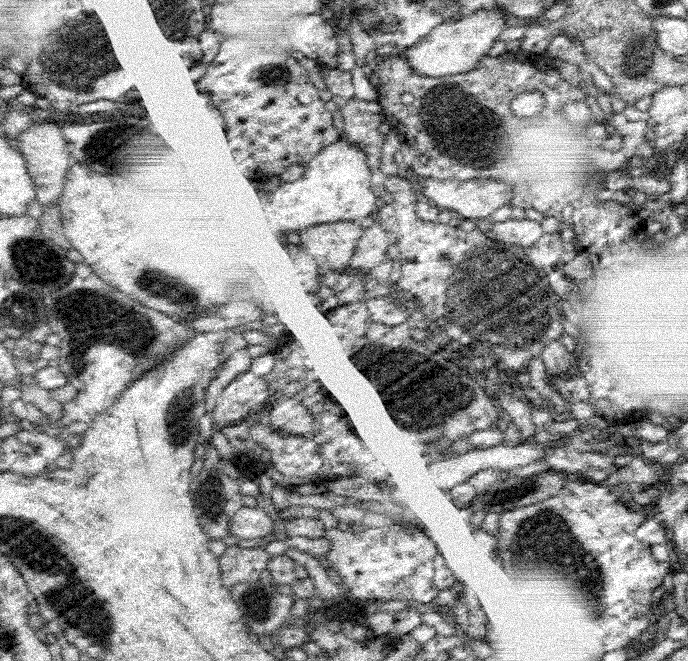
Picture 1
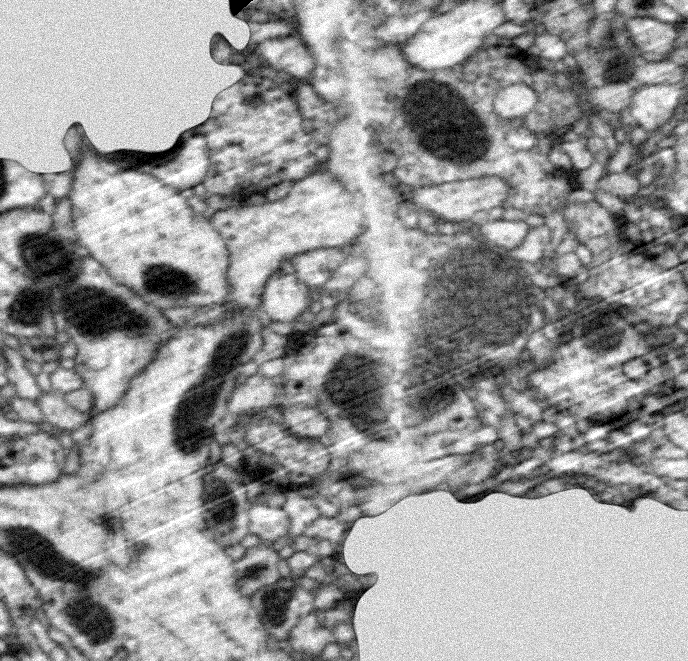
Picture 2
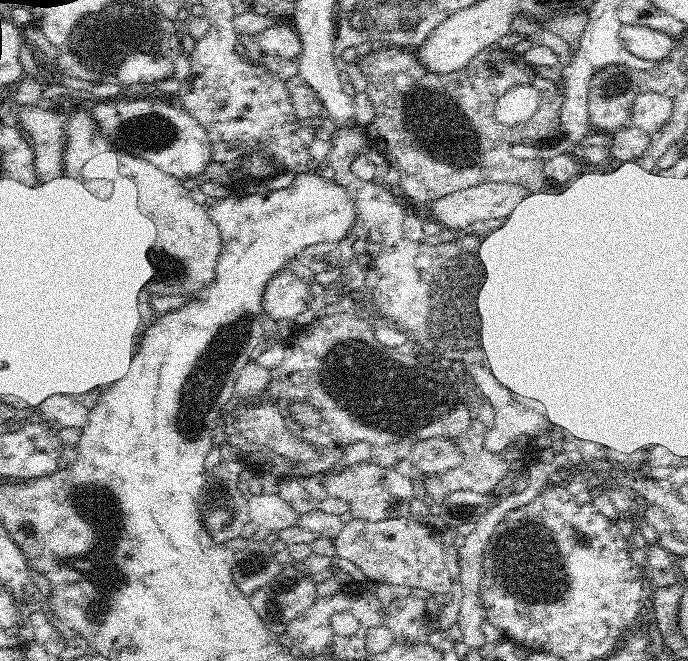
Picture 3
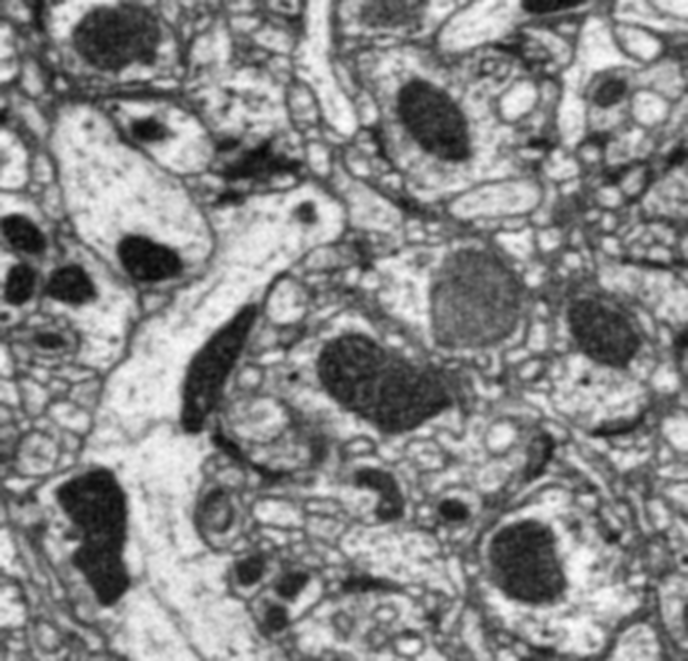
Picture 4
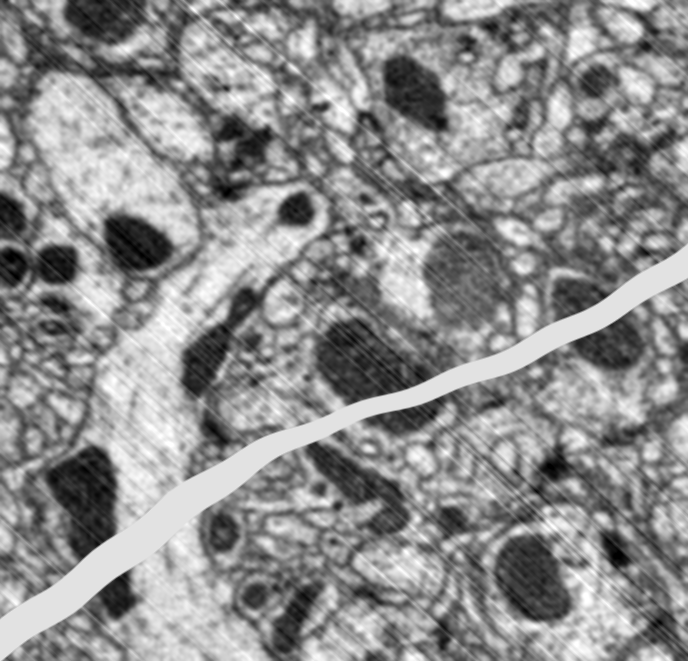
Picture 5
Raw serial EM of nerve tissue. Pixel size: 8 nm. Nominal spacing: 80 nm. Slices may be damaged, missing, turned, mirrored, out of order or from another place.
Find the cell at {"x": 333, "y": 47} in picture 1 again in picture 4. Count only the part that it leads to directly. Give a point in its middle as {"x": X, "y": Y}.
{"x": 269, "y": 36}

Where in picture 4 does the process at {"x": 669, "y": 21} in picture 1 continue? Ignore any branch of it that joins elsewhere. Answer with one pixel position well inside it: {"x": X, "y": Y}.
{"x": 642, "y": 45}

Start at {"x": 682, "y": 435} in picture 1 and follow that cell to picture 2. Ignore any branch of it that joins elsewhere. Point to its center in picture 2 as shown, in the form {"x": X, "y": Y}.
{"x": 680, "y": 428}

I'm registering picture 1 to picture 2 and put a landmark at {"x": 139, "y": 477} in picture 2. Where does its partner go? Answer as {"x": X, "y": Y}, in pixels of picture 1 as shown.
{"x": 131, "y": 473}

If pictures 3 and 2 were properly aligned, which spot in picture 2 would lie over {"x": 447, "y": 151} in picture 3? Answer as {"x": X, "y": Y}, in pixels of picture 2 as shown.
{"x": 446, "y": 142}

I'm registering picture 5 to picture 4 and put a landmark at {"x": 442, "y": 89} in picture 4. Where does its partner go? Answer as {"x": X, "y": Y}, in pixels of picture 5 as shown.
{"x": 432, "y": 70}

